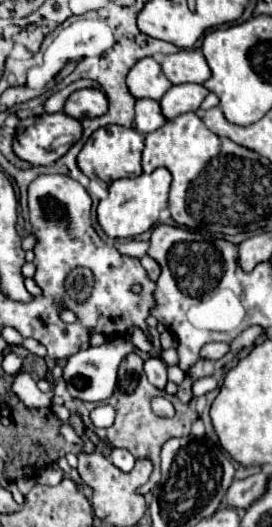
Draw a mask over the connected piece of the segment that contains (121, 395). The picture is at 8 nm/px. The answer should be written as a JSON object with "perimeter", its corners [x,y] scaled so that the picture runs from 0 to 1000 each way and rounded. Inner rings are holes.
{"perimeter":[[[474,670],[445,693],[438,693],[438,715],[430,715],[430,738],[423,746],[393,757],[401,769],[423,772],[430,780],[430,791],[423,791],[423,803],[401,810],[401,814],[349,814],[335,810],[327,803],[327,780],[342,776],[342,765],[305,765],[290,757],[261,757],[239,765],[246,776],[276,780],[298,787],[305,803],[320,814],[335,814],[349,825],[364,825],[401,848],[460,848],[474,852],[504,871],[548,871],[563,879],[563,898],[555,898],[555,909],[540,913],[540,920],[526,920],[526,928],[511,928],[511,935],[540,935],[555,924],[570,924],[585,917],[585,856],[599,848],[607,837],[621,837],[629,829],[680,829],[695,825],[702,818],[702,806],[732,793],[732,786],[721,774],[721,755],[710,755],[695,769],[673,769],[643,750],[614,750],[607,742],[585,742],[570,738],[548,723],[540,723],[540,712],[526,704],[526,681],[504,674],[504,670]],[[577,750],[607,750],[651,776],[651,787],[636,795],[592,795],[577,787],[563,787],[555,780],[555,757],[577,753]]]}

